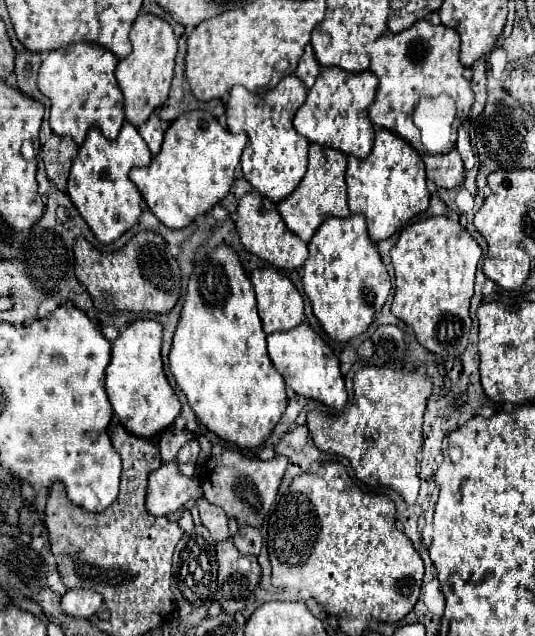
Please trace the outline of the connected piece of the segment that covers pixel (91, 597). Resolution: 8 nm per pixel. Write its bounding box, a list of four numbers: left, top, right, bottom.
[60,590,102,618]

